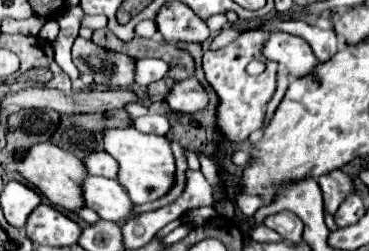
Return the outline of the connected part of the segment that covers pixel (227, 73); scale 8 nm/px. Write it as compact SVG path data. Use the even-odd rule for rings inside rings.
M247 31L237 41L227 45L225 49L205 51L205 55L203 55L205 79L219 97L215 129L223 139L227 139L231 143L243 143L243 141L249 139L251 133L263 129L263 121L265 121L265 115L267 115L267 103L271 101L271 97L275 93L275 87L277 87L277 83L275 83L277 63L269 61L263 55L265 39L267 37L265 37L263 31ZM253 59L259 59L267 65L265 73L261 73L257 77L247 75L245 67Z

